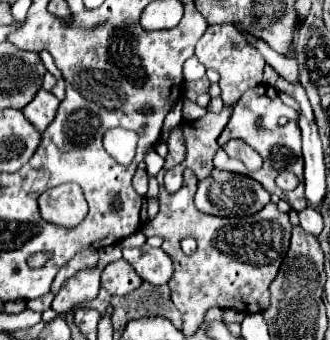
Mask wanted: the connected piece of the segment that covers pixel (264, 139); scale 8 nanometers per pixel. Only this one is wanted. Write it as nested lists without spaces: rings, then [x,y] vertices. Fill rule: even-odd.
[[[257,85],[255,89],[249,89],[241,101],[235,105],[233,109],[233,115],[231,115],[231,121],[227,123],[227,127],[223,129],[223,133],[219,135],[219,151],[215,155],[215,167],[217,169],[227,169],[227,171],[235,171],[235,173],[245,173],[249,177],[253,177],[255,181],[259,181],[269,193],[275,193],[279,195],[281,199],[285,199],[291,209],[295,211],[303,211],[307,207],[307,197],[303,197],[303,157],[301,157],[301,137],[299,137],[299,125],[297,125],[297,113],[295,109],[291,109],[289,105],[285,105],[283,101],[279,101],[279,95],[277,95],[277,89],[273,89],[271,85]],[[253,97],[269,97],[265,99],[263,103],[259,103],[257,107],[257,117],[255,117],[255,123],[253,123]],[[231,139],[243,139],[247,145],[253,145],[253,149],[263,157],[263,167],[259,171],[247,171],[247,167],[237,161],[237,159],[231,159],[225,151],[223,151],[223,145]],[[281,171],[293,171],[297,177],[299,177],[299,187],[295,191],[289,191],[289,193],[283,193],[277,185],[275,185],[275,177],[281,173]]]

